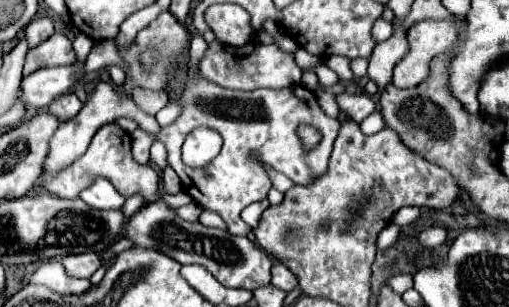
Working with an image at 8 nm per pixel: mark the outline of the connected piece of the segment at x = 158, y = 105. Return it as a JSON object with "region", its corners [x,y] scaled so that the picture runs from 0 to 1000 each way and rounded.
{"region":[[[277,287],[261,293],[261,322],[281,362],[297,375],[306,375],[332,332],[330,309],[322,296],[293,296]]]}

